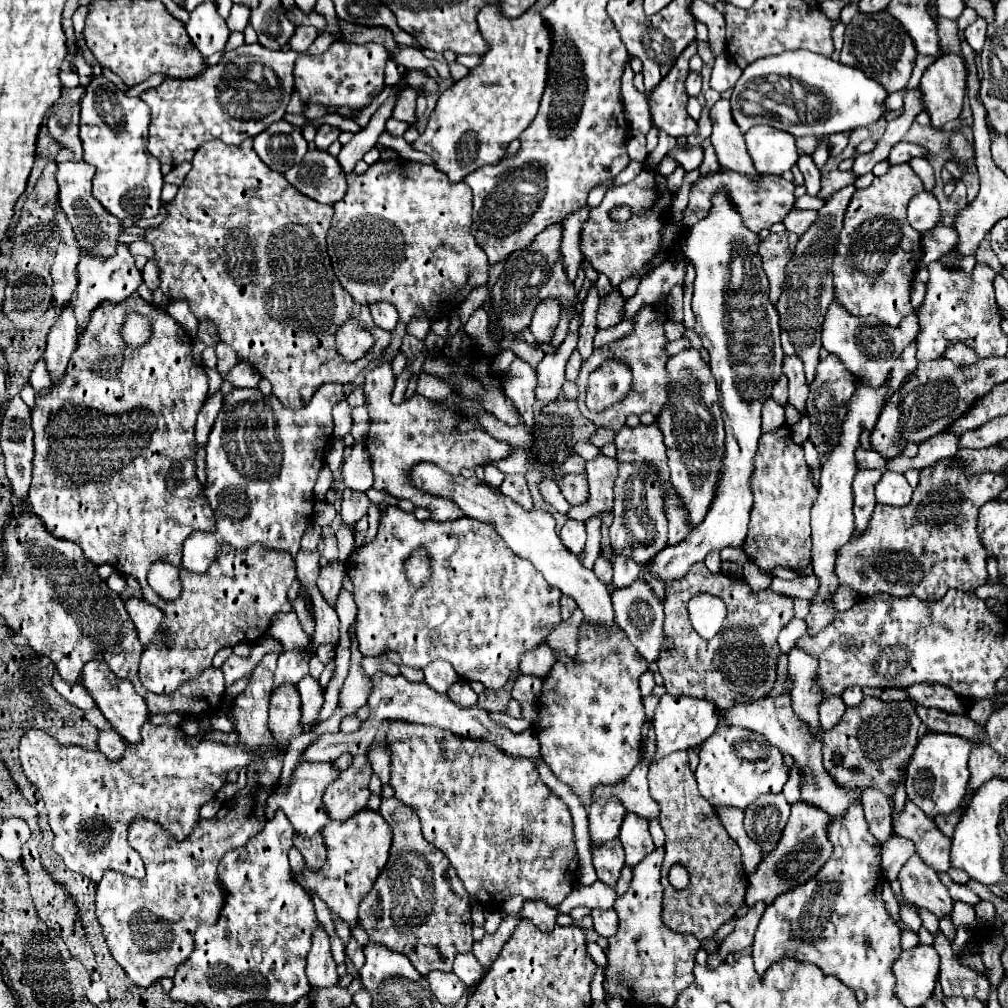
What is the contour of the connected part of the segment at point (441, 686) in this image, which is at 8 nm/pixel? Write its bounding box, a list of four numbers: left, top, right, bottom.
[424,661,458,693]

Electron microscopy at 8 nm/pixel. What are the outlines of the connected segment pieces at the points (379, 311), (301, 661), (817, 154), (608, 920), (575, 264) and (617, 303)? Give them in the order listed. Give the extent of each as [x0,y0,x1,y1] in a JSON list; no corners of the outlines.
[[370,303,398,331],[274,649,308,689],[812,137,828,167],[592,909,618,937],[562,205,590,281],[596,289,624,329]]

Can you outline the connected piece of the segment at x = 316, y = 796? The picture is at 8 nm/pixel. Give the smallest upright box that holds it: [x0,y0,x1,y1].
[278,763,340,837]

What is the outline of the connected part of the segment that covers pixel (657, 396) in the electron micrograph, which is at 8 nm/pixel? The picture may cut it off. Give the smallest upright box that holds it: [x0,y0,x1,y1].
[576,305,670,431]

